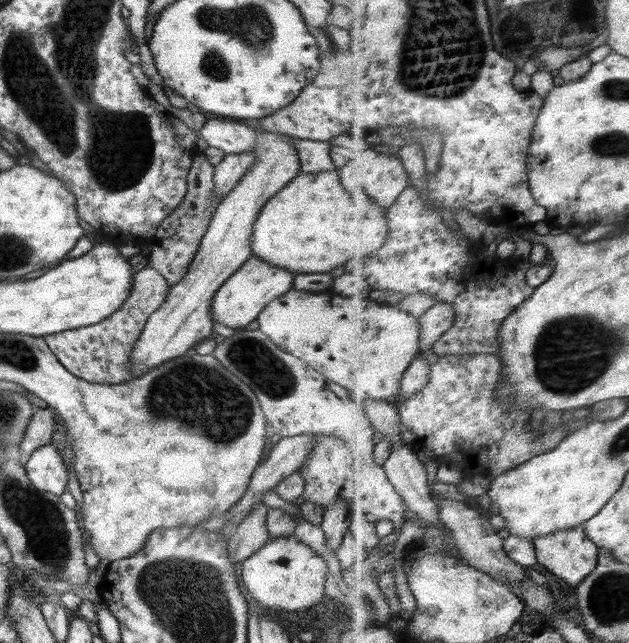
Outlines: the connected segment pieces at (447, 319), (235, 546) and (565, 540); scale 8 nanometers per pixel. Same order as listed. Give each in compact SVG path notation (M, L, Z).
M436 303L419 320L422 326L421 350L422 353L430 354L433 346L458 322L458 308L456 303Z
M260 502L238 524L234 534L228 539L230 564L234 565L246 560L271 538L266 528L267 512L267 507Z
M582 528L560 530L556 534L540 536L534 540L539 563L568 585L579 587L599 566L601 548Z

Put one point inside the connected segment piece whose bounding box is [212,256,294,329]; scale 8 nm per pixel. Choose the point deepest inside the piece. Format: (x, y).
(239, 300)

